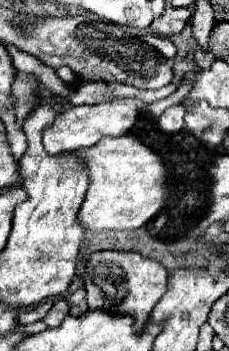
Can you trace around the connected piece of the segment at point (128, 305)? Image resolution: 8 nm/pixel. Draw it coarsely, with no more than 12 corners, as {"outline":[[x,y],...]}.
{"outline":[[94,252],[86,302],[142,328],[168,270],[138,252]]}

